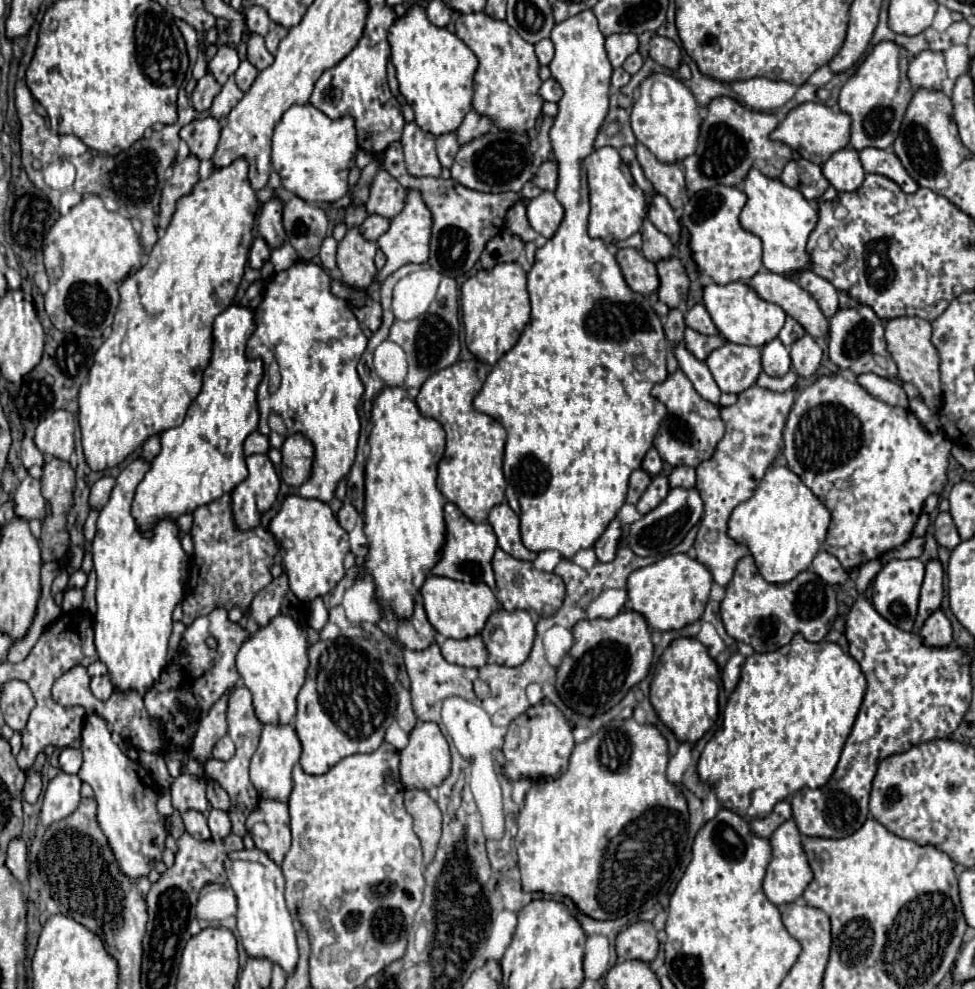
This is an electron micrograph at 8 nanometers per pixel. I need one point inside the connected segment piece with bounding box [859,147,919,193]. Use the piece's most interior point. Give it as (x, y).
(878, 161)

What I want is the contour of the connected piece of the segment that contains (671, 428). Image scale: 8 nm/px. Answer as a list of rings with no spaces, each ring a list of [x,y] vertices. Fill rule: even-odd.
[[[677,369],[663,383],[659,383],[653,389],[653,395],[667,407],[667,415],[661,421],[659,433],[653,441],[661,459],[673,467],[679,467],[679,465],[697,467],[701,461],[709,459],[725,431],[725,425],[721,421],[717,405],[705,401],[695,391],[695,387],[691,385],[691,381],[687,379],[687,375],[681,369]]]

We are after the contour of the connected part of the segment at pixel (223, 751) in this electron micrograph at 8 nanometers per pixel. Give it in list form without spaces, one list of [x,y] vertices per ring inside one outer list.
[[[229,735],[221,737],[221,739],[217,741],[217,745],[213,747],[213,757],[215,757],[215,759],[221,759],[221,761],[231,759],[233,753],[235,753],[235,747],[233,747],[233,741],[231,741]]]

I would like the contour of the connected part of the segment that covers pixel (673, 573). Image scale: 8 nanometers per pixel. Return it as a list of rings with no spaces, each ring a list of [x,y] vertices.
[[[669,555],[661,561],[633,571],[627,579],[627,611],[635,611],[645,617],[653,631],[673,631],[699,621],[709,599],[713,579],[711,573],[691,559],[689,555]]]

